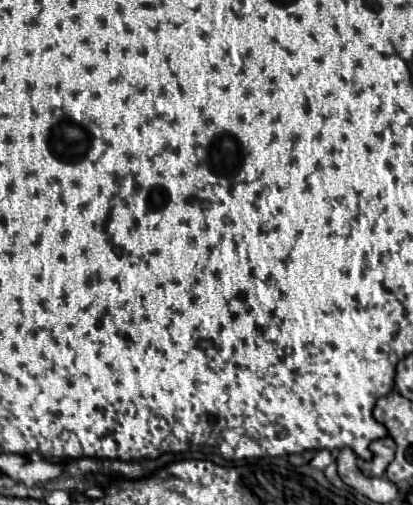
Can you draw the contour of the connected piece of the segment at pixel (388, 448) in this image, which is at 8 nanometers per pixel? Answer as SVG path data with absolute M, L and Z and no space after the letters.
M385 436L385 438L379 438L379 440L371 442L369 450L373 452L373 460L371 460L370 466L367 467L366 461L364 461L361 470L370 477L381 477L385 468L391 464L393 456L395 456L395 442L393 442L391 436Z

